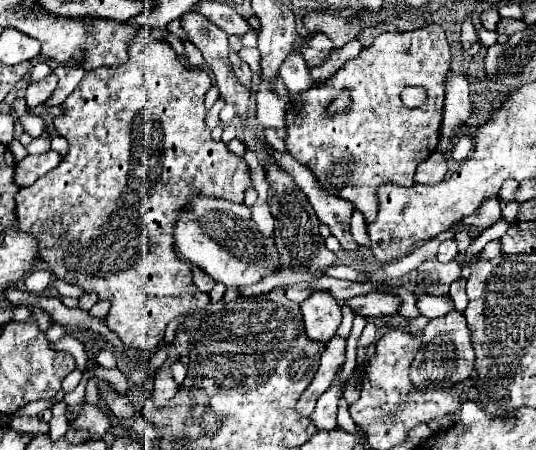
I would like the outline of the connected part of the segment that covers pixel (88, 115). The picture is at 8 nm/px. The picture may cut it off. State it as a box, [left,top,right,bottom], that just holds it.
[16,27,252,353]

